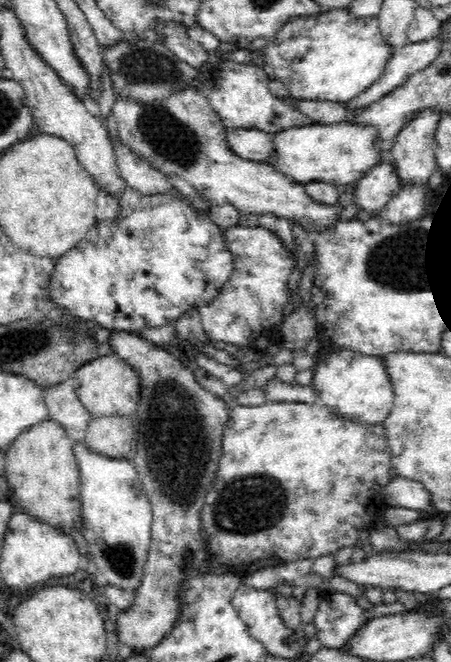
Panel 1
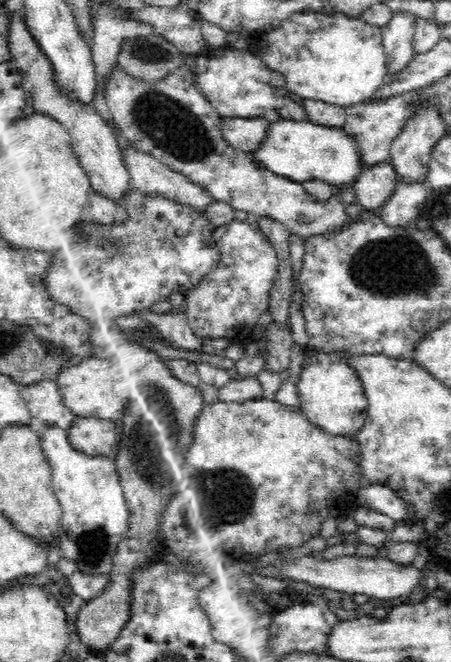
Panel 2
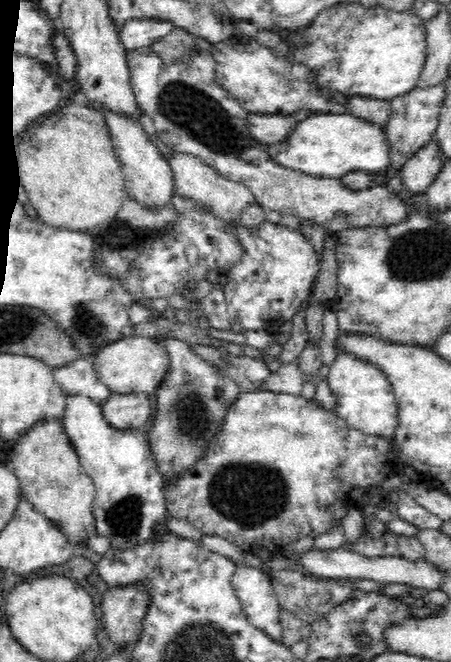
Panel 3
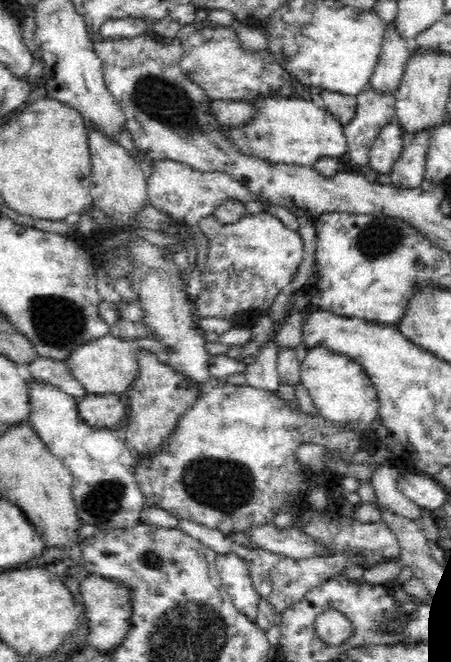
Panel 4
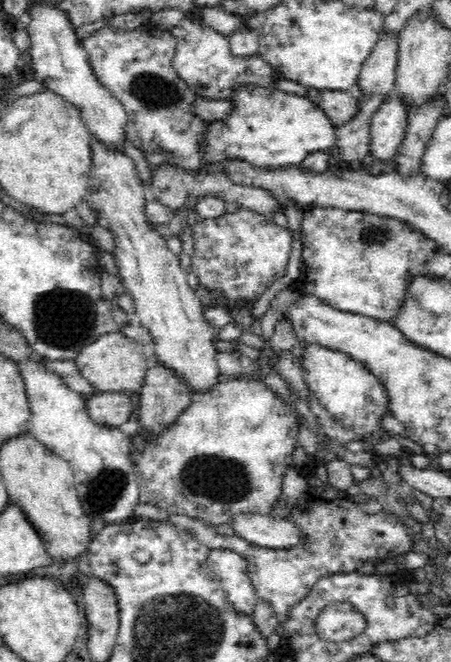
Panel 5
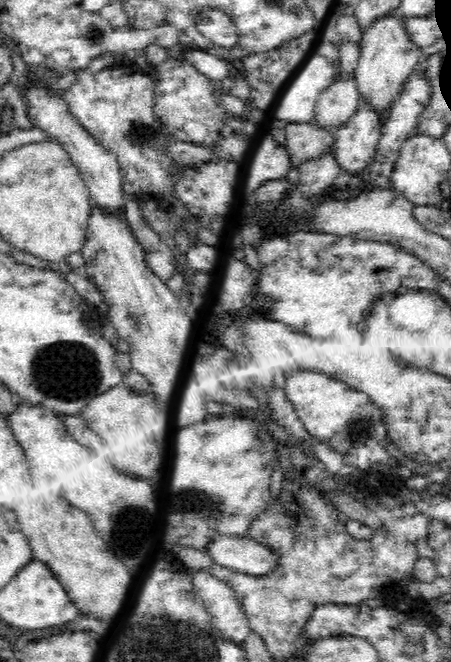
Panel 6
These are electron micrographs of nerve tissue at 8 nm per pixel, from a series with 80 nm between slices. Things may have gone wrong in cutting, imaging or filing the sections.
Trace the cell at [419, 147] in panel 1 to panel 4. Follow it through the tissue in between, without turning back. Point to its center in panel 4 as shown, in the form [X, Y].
[420, 99]

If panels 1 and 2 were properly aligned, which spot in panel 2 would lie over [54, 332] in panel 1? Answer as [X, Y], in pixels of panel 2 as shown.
[37, 331]

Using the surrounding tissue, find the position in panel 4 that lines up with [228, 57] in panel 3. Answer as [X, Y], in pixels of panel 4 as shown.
[199, 45]

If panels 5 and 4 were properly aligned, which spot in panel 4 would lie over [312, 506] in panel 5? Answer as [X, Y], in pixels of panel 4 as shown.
[306, 513]

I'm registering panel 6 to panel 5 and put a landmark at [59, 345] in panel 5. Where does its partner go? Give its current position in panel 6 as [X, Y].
[58, 398]

